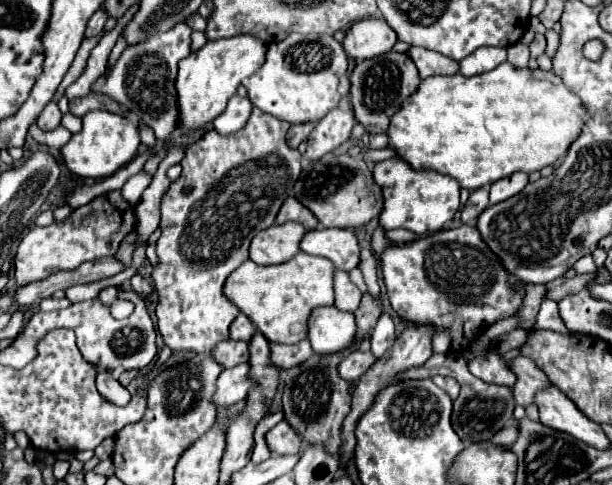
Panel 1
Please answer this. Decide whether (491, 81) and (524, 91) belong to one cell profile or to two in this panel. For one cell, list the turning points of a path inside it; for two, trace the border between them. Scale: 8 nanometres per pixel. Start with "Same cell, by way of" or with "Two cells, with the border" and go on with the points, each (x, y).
Same cell, by way of (506, 90)

